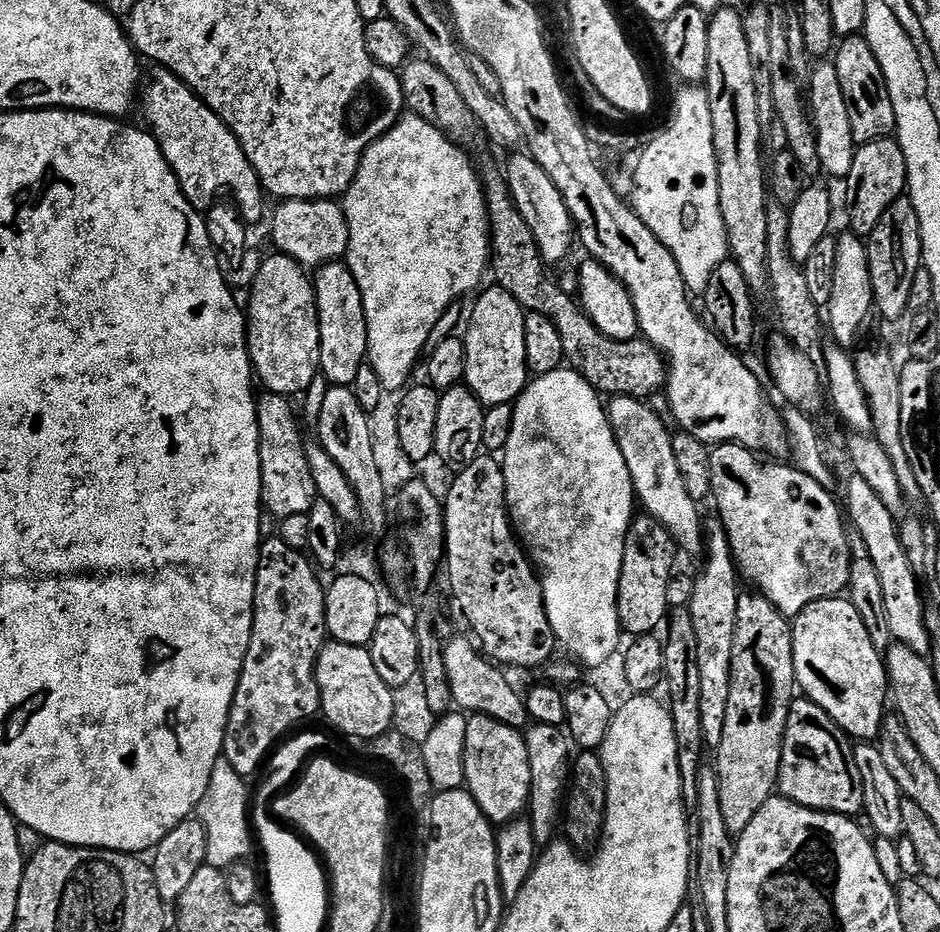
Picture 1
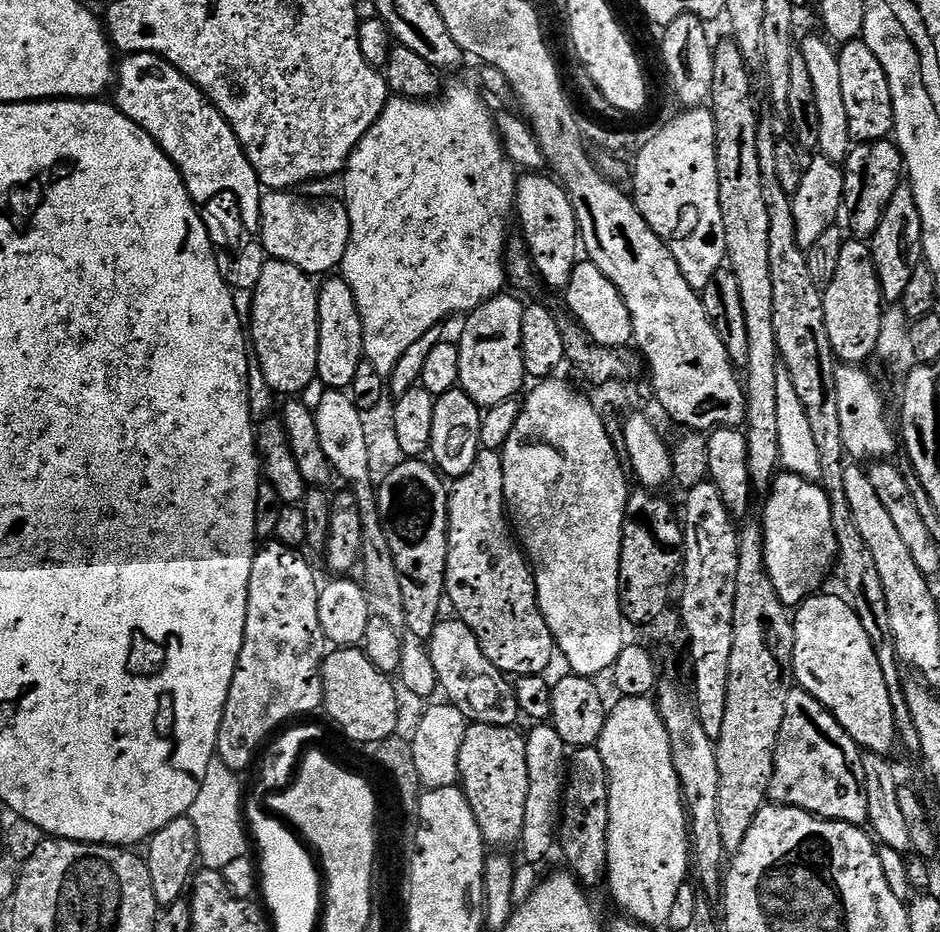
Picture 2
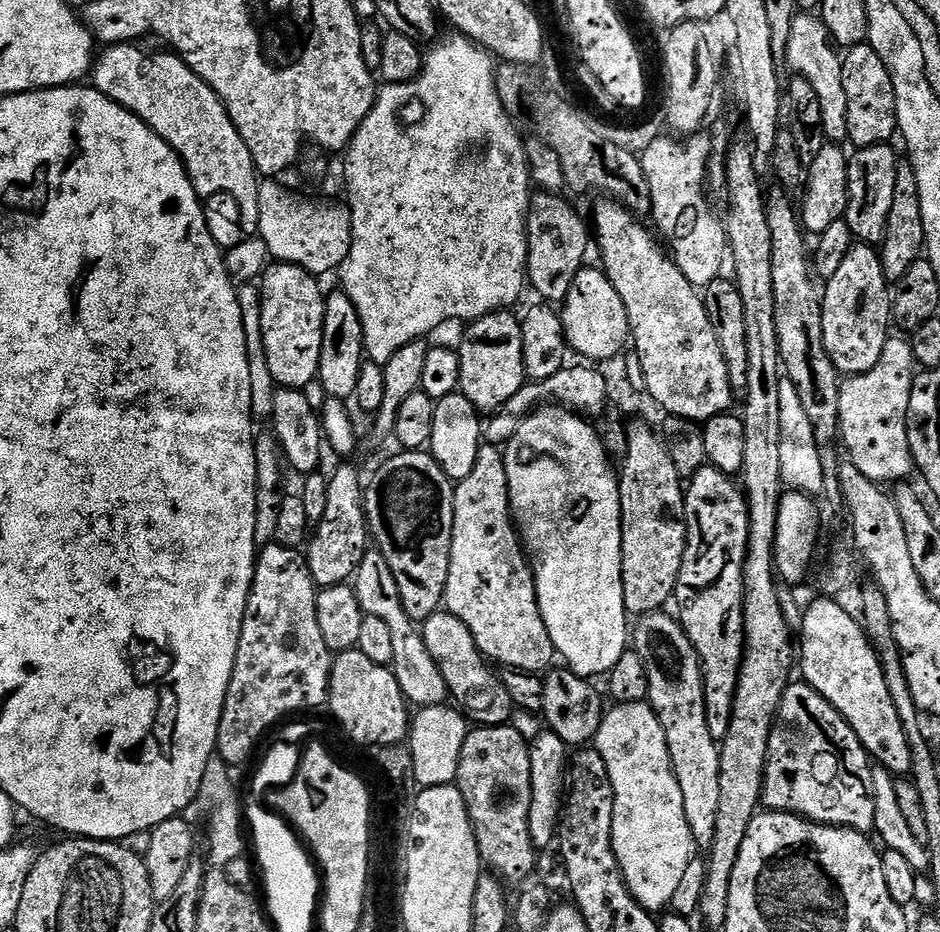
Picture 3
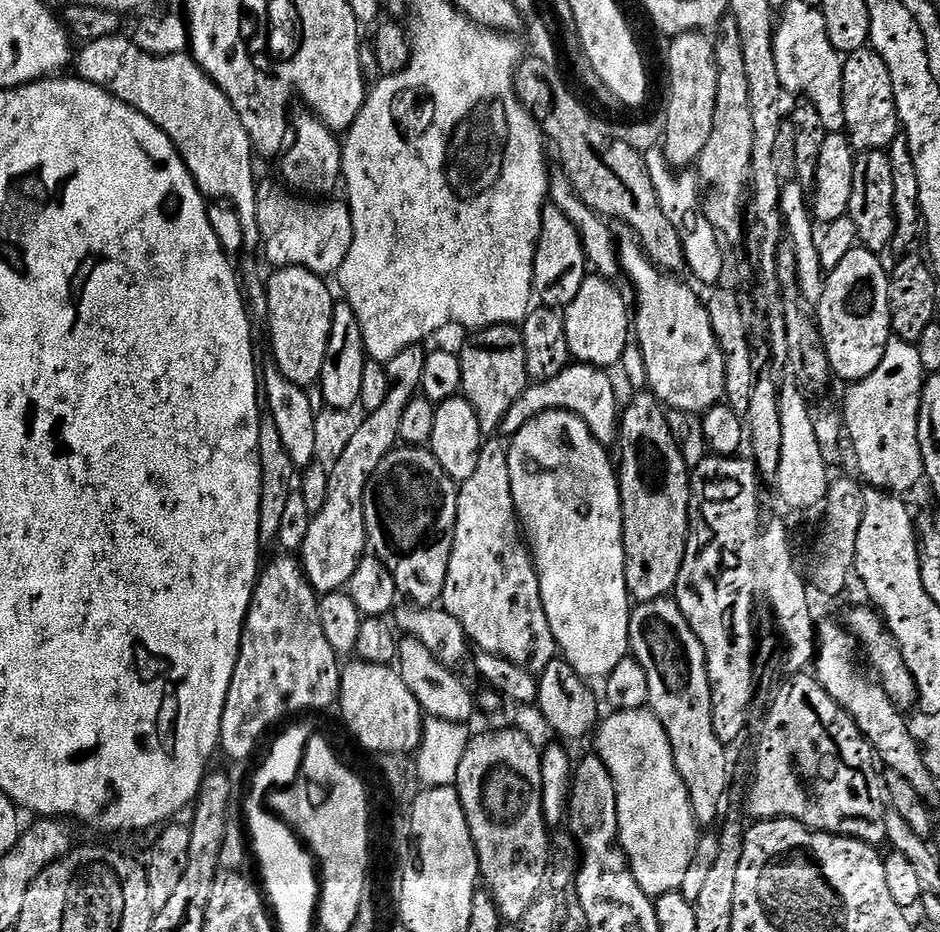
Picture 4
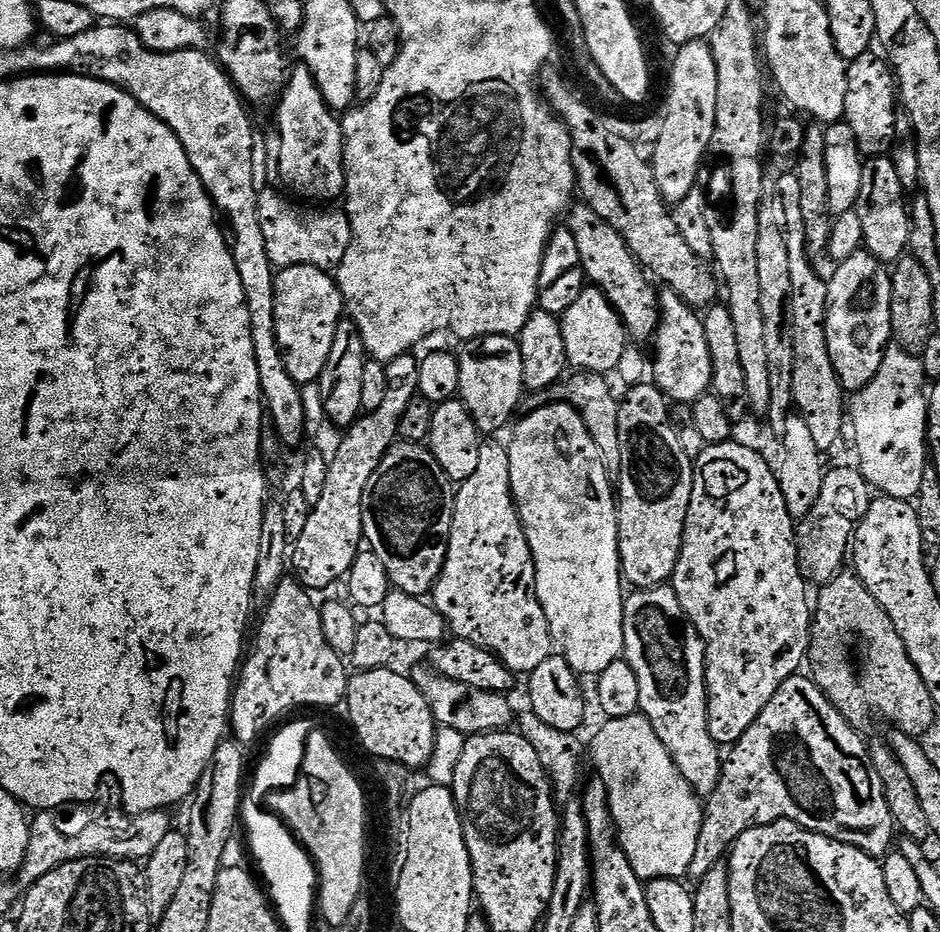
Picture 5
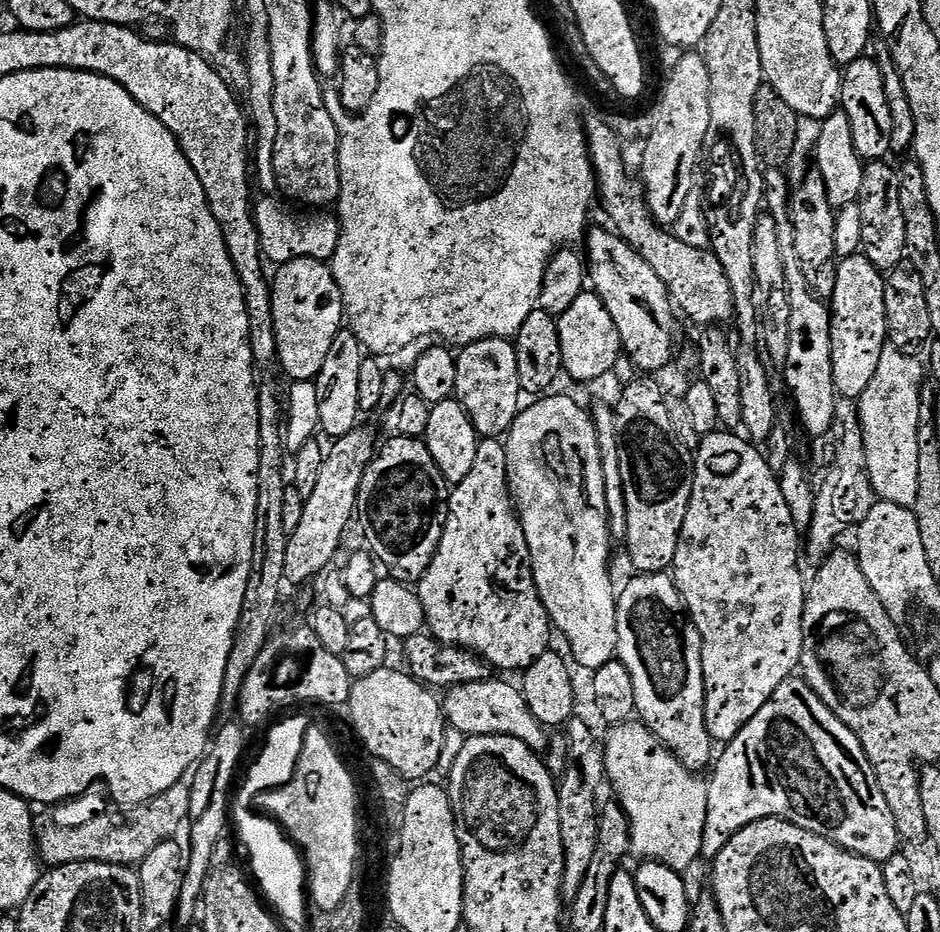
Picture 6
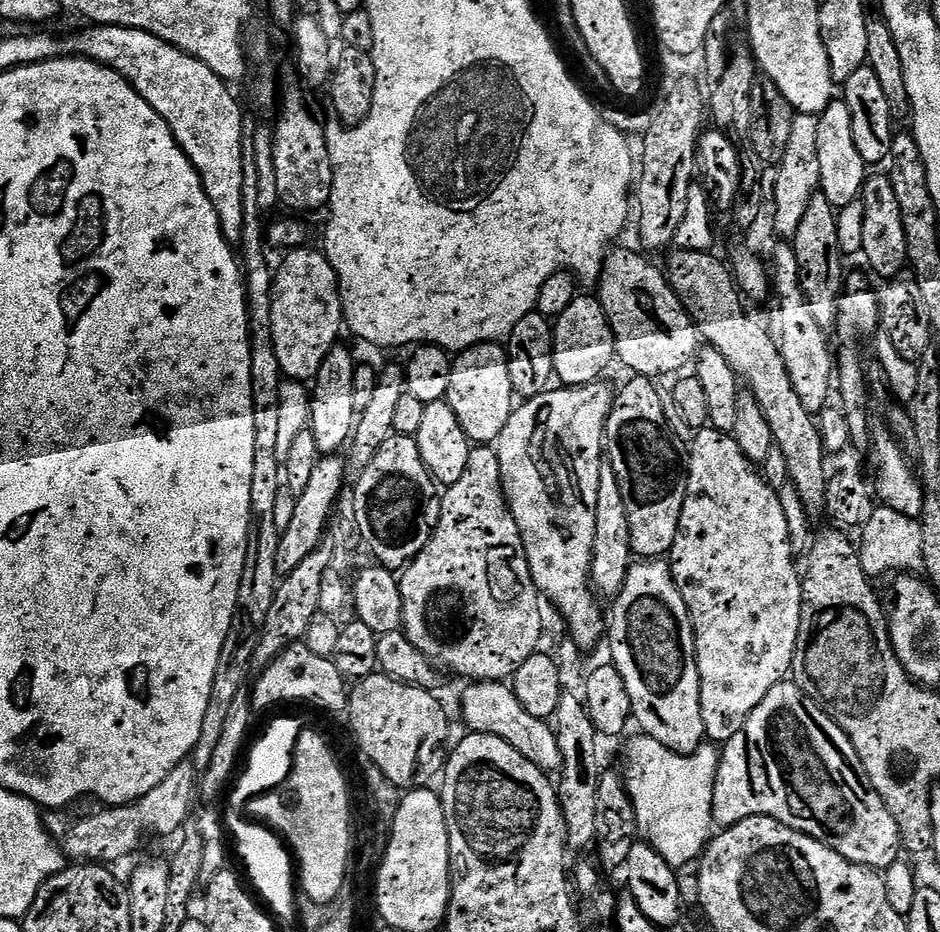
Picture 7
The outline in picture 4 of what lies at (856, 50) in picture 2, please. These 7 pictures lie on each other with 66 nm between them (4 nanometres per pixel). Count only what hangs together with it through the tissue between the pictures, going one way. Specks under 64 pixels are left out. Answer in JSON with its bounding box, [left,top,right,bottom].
[843,50,902,149]

